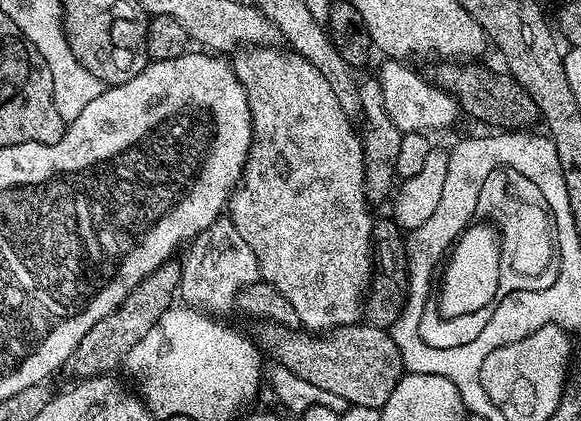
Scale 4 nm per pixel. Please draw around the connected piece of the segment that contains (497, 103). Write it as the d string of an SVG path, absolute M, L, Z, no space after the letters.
M437 61L432 64L433 75L431 81L436 87L441 87L449 95L456 99L458 106L462 112L465 111L469 115L474 115L477 119L482 119L485 123L491 123L492 128L504 129L505 131L516 131L518 129L529 129L533 122L538 122L537 106L535 101L531 101L531 97L527 93L527 89L523 89L523 85L519 85L519 81L515 81L512 75L504 70L492 71L489 67L484 67L481 61Z

